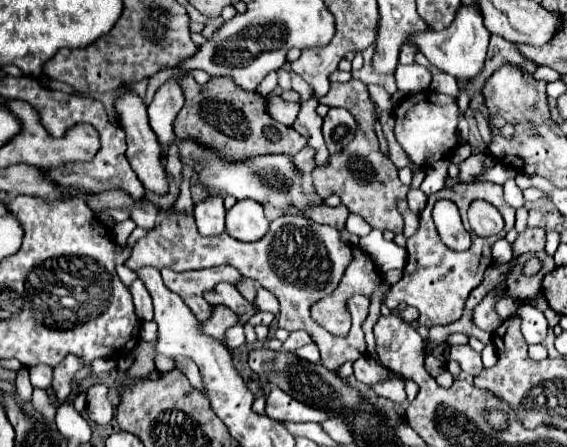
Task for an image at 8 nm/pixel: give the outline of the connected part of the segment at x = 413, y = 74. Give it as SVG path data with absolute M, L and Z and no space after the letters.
M416 62L414 64L398 64L398 68L396 68L398 90L402 90L406 94L428 90L430 82L432 82L430 70L416 64Z

